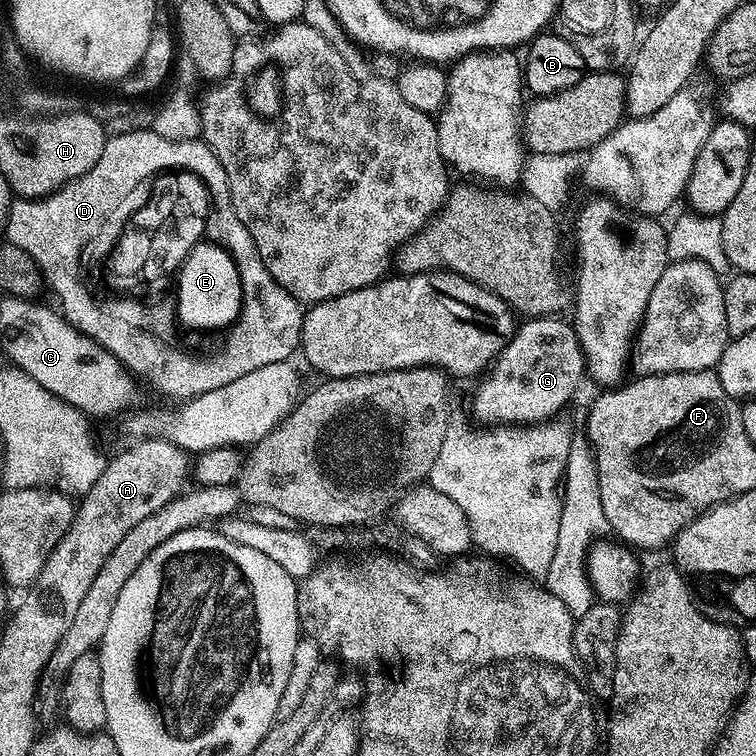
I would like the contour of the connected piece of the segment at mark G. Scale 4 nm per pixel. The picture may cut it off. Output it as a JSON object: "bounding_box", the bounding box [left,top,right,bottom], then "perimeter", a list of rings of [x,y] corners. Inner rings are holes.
{"bounding_box":[472,318,586,426],"perimeter":[[[560,318],[525,319],[508,339],[507,346],[479,381],[480,389],[472,400],[477,416],[484,419],[481,421],[505,422],[510,426],[544,422],[575,394],[580,379],[586,376],[584,355],[575,327],[569,321],[567,324],[556,319]]]}

